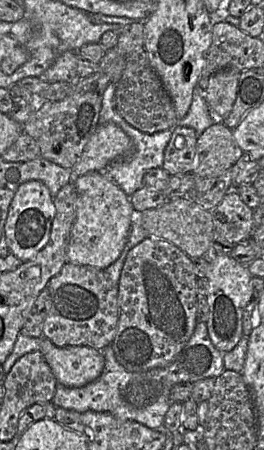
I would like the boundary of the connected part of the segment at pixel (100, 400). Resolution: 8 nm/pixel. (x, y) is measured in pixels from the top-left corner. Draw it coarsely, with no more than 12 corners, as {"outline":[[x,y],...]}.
{"outline":[[205,322],[168,366],[131,372],[111,345],[101,375],[57,383],[52,403],[164,429],[170,391],[216,378],[224,353]]}

